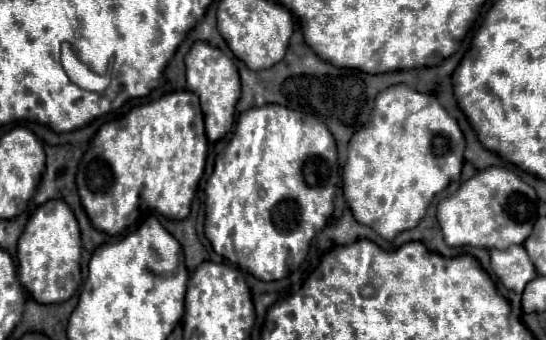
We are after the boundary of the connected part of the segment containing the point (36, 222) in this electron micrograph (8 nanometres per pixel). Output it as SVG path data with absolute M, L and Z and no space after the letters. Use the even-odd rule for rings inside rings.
M49 200L41 204L29 218L19 242L19 280L41 304L57 304L69 300L81 282L81 236L79 224L65 200Z

